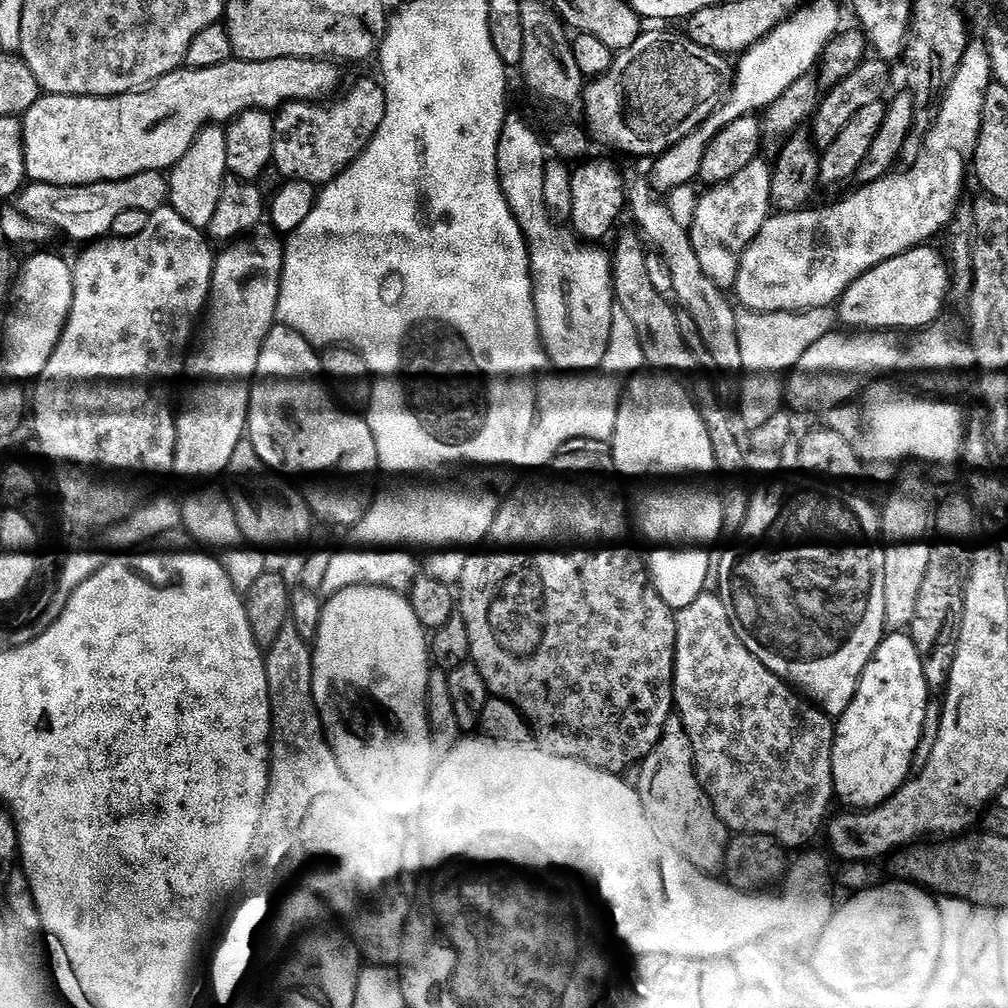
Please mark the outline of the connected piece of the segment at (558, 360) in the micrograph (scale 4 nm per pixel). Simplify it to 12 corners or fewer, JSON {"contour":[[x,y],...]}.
{"contour":[[509,114],[500,189],[528,244],[536,321],[560,374],[599,369],[612,261],[553,223],[546,144]]}

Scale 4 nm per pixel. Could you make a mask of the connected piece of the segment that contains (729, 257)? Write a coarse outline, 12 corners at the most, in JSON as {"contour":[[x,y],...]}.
{"contour":[[752,160],[699,197],[690,235],[728,290],[773,215],[772,168]]}

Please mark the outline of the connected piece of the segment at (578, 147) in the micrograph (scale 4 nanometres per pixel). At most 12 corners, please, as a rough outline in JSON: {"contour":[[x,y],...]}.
{"contour":[[521,3],[518,72],[554,119],[551,155],[589,155],[586,78],[547,3]]}

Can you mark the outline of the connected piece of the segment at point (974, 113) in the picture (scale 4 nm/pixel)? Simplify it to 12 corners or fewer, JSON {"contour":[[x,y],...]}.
{"contour":[[970,46],[926,141],[936,156],[970,154],[994,83],[983,47]]}

